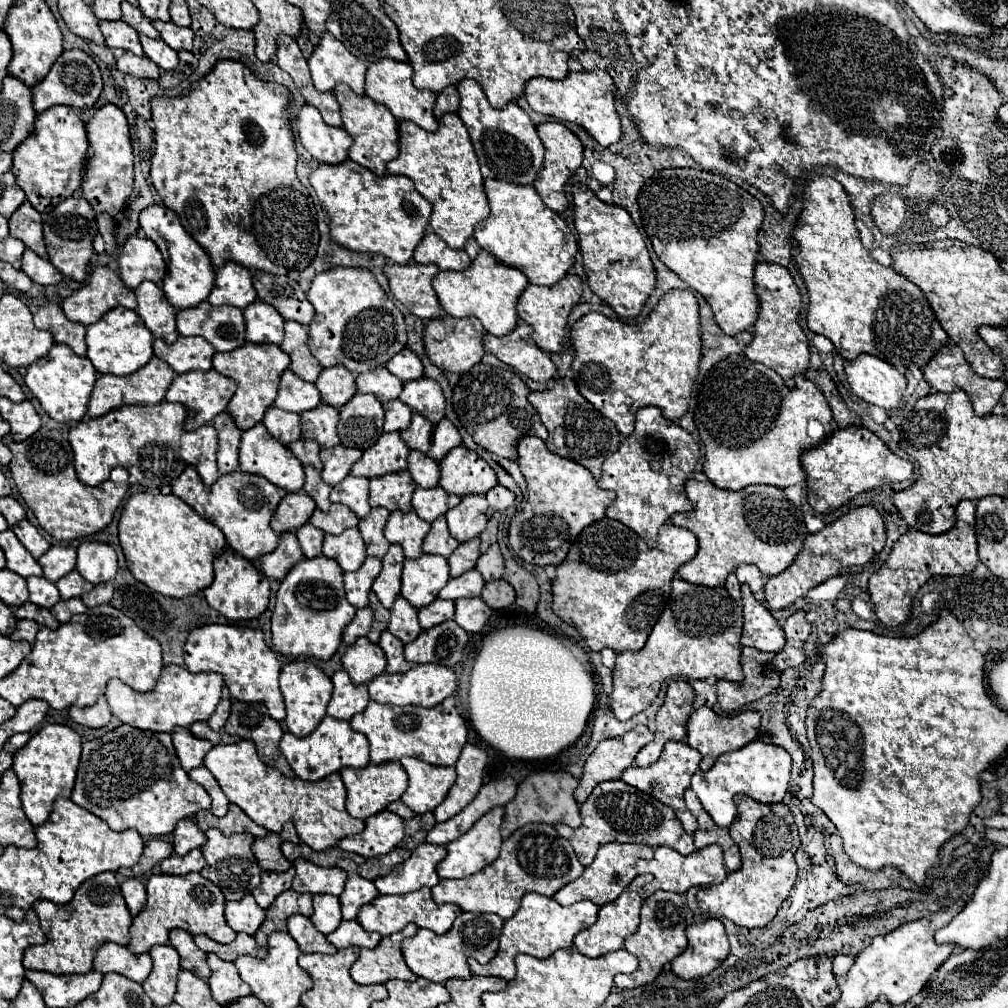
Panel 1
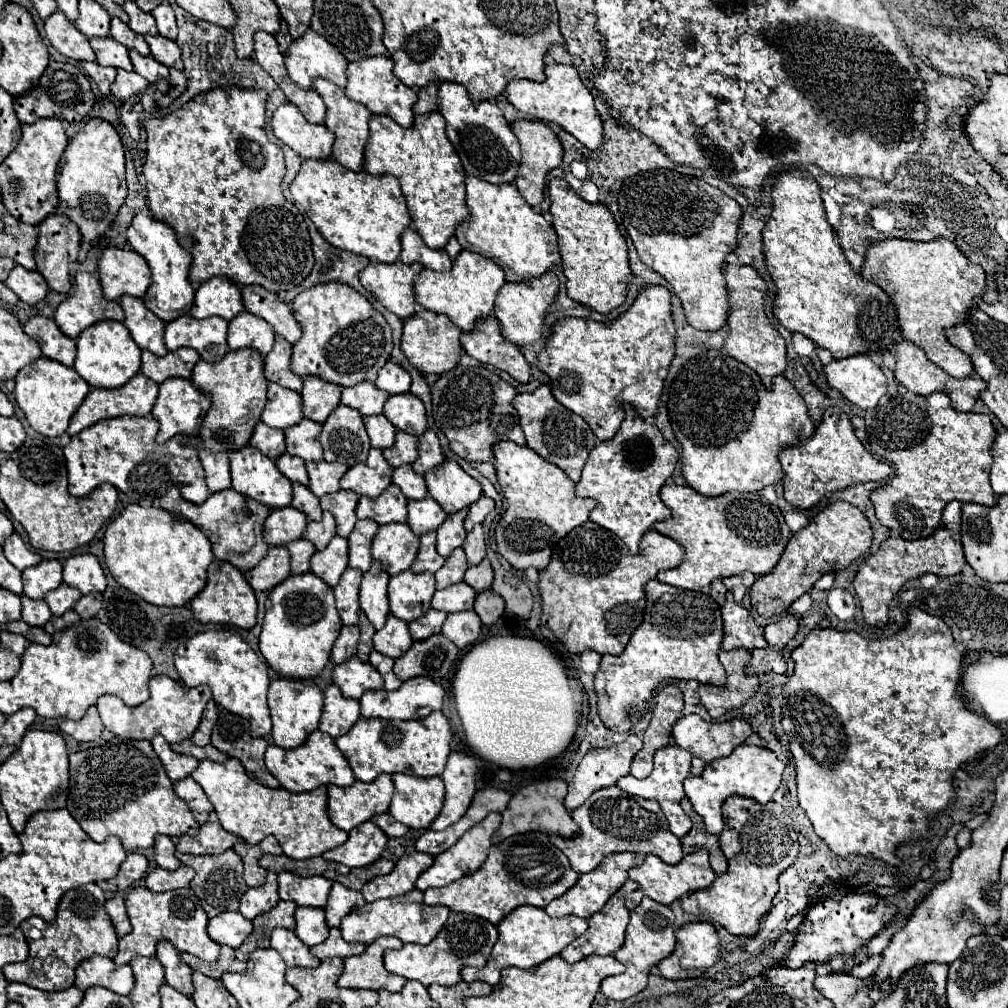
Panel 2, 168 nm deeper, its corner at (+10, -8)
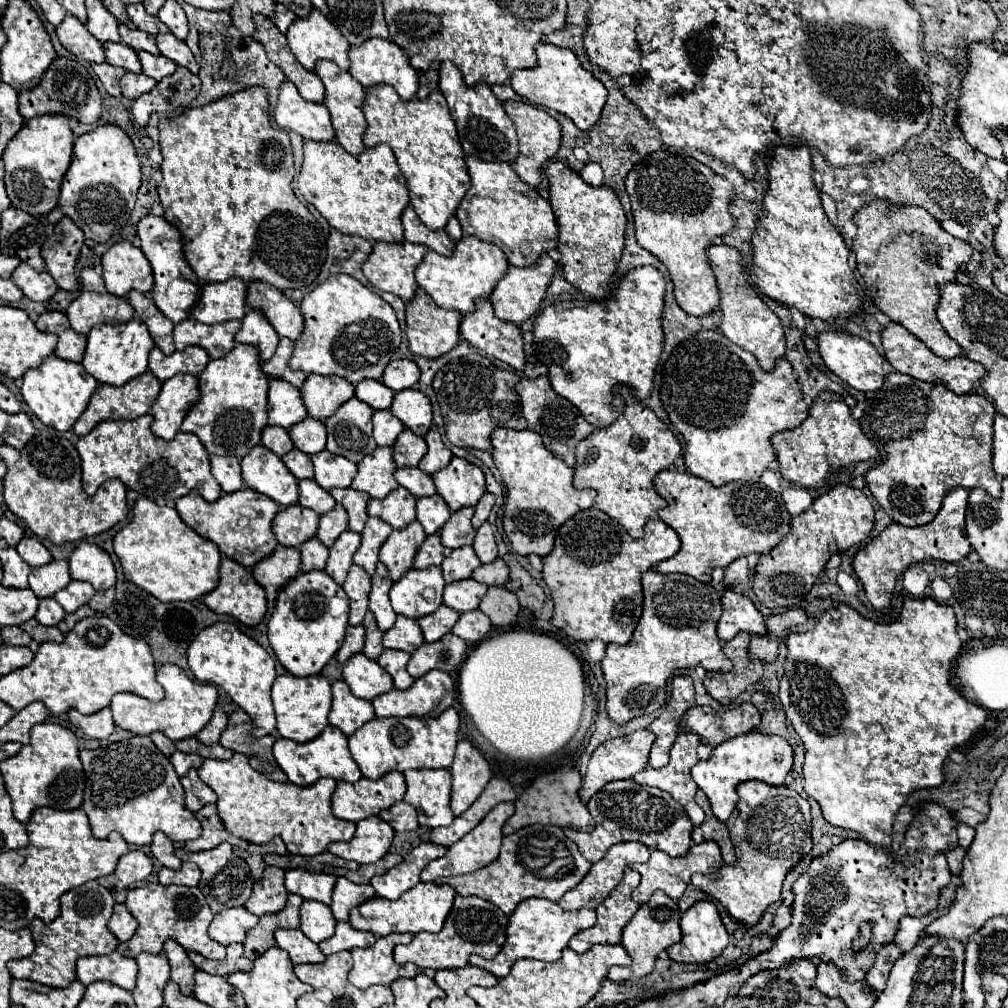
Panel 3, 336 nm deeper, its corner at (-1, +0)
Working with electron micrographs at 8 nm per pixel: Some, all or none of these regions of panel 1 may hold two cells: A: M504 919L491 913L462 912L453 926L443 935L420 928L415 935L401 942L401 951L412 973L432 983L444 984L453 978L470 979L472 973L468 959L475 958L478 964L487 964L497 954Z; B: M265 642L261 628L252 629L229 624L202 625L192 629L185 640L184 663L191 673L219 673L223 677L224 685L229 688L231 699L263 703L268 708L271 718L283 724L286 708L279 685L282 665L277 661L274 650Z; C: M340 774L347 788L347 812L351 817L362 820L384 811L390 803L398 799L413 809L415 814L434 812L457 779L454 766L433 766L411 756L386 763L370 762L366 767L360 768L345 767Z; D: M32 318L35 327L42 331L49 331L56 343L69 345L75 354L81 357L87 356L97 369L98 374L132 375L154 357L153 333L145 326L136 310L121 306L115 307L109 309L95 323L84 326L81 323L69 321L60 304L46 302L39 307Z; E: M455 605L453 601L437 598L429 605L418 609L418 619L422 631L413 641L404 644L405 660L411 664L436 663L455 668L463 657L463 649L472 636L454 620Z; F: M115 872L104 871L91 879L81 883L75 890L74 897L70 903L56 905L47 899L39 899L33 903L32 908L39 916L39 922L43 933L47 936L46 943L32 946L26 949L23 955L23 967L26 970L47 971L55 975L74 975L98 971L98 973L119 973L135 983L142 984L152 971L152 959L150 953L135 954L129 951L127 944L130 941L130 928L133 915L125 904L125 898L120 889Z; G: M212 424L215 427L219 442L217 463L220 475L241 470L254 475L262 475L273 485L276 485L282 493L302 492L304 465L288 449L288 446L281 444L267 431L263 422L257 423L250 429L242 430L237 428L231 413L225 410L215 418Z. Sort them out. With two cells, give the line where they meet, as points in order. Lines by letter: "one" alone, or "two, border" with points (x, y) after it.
A: one
B: one
C: two, border (398, 760), (407, 775), (407, 785), (401, 798)
D: two, border (86, 326), (85, 341), (86, 355)
E: two, border (453, 620), (443, 620), (440, 623), (422, 629)
F: two, border (126, 946), (117, 942), (105, 942), (94, 955), (93, 969)
G: two, border (242, 430), (237, 452), (238, 469)

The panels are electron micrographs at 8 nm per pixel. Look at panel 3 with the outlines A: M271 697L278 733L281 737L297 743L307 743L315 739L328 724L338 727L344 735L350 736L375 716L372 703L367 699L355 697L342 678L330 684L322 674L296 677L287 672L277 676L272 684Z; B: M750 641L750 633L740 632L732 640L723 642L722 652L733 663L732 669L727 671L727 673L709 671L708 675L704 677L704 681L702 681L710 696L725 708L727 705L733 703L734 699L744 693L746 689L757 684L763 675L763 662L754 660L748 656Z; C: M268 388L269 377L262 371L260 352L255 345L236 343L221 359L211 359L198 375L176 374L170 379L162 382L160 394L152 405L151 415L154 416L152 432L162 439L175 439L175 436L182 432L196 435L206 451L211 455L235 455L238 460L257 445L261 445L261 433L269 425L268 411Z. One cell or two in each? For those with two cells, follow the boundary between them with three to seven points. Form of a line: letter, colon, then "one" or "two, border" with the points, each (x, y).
A: two, border (331, 684), (331, 703), (327, 715), (329, 723)
B: one
C: two, border (197, 377), (199, 398), (187, 411), (179, 426), (181, 429)

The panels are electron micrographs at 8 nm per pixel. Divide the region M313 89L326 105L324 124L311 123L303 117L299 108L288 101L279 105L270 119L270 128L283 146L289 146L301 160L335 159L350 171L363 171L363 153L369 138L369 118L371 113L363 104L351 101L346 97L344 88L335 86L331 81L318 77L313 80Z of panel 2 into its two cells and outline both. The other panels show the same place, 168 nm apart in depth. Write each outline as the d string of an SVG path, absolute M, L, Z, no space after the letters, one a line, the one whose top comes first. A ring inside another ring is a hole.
M318 77L313 80L313 89L317 92L326 105L326 115L324 125L333 132L335 141L333 142L332 159L345 166L350 171L363 171L363 153L365 144L369 138L369 118L371 113L363 104L351 101L346 97L344 88L335 86L331 81Z
M286 101L275 109L270 128L282 145L289 146L301 160L332 158L333 132L322 123L305 119L294 103Z

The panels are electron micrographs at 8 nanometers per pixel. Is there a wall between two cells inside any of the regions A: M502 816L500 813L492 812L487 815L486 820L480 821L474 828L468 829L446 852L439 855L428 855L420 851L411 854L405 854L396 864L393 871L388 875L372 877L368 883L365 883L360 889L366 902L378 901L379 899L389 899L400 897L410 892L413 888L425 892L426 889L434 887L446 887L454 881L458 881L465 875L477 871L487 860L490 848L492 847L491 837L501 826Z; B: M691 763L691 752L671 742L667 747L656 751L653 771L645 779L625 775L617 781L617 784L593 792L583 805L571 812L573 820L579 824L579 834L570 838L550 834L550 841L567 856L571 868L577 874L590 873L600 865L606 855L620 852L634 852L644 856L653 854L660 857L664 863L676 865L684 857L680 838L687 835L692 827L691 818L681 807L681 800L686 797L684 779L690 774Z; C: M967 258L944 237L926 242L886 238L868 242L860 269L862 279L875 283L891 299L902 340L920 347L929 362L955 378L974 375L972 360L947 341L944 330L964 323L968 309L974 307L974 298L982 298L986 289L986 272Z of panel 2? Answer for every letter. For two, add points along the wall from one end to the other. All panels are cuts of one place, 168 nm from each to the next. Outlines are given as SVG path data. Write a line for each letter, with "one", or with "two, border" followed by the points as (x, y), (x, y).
A: two, border (434, 856), (432, 863), (416, 879), (415, 887)
B: two, border (615, 784), (629, 794), (652, 798), (660, 807), (669, 830), (679, 838)
C: one

